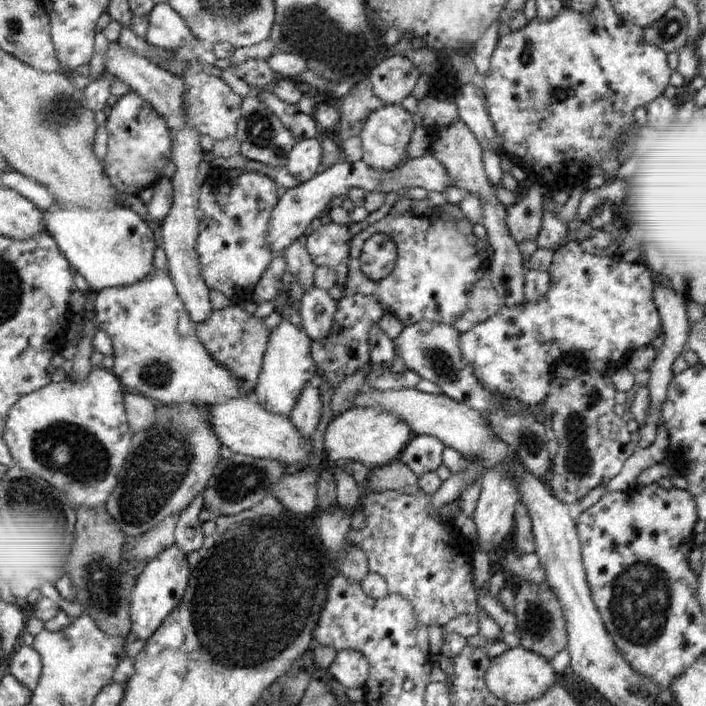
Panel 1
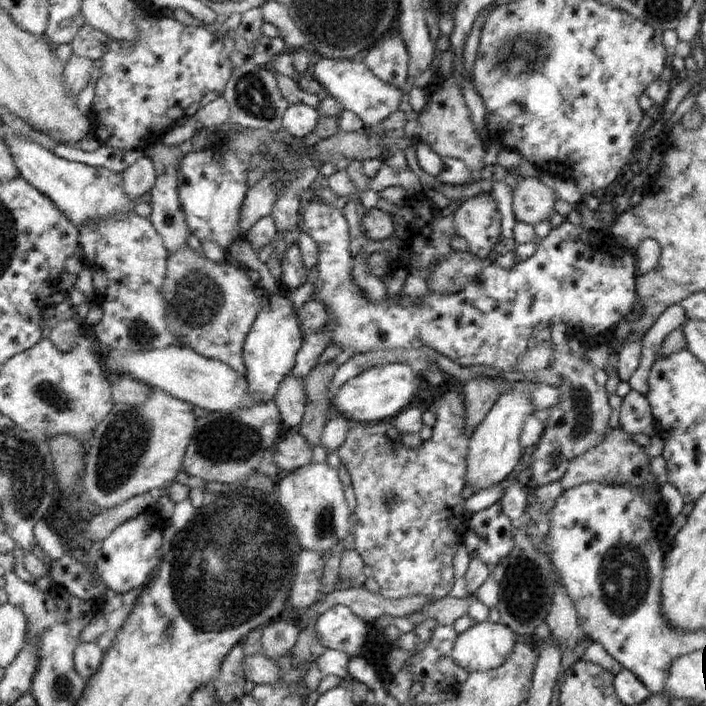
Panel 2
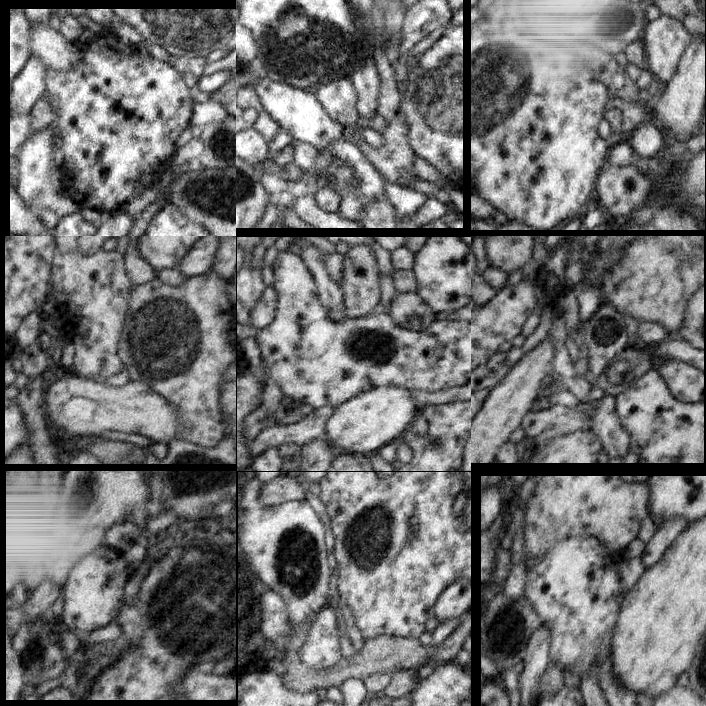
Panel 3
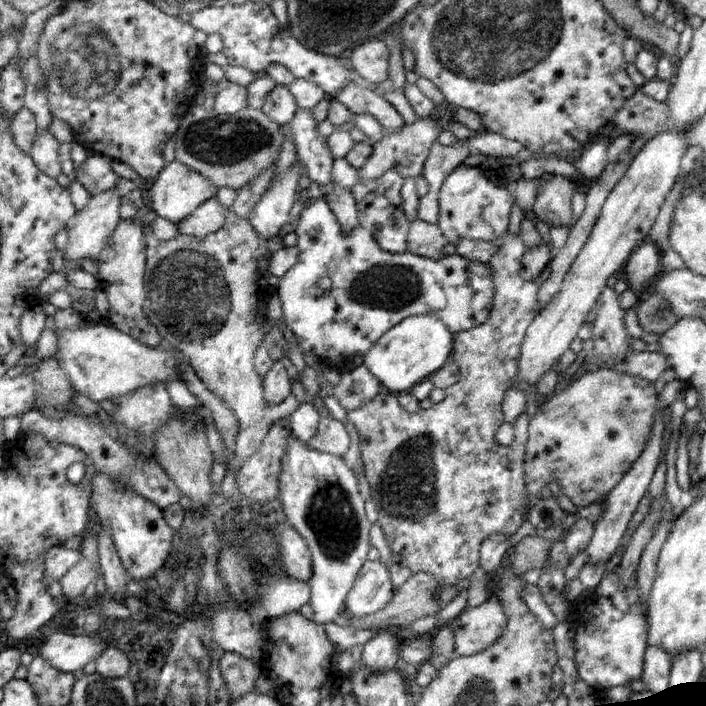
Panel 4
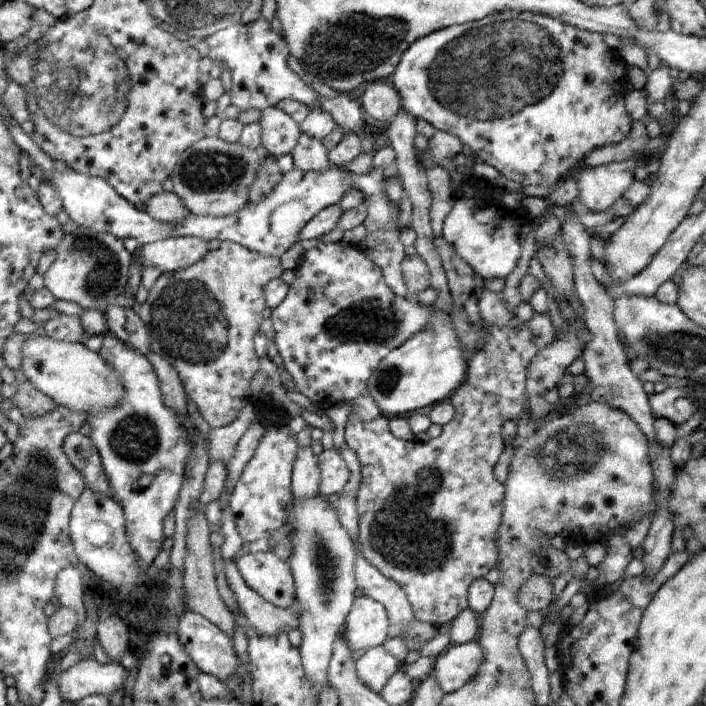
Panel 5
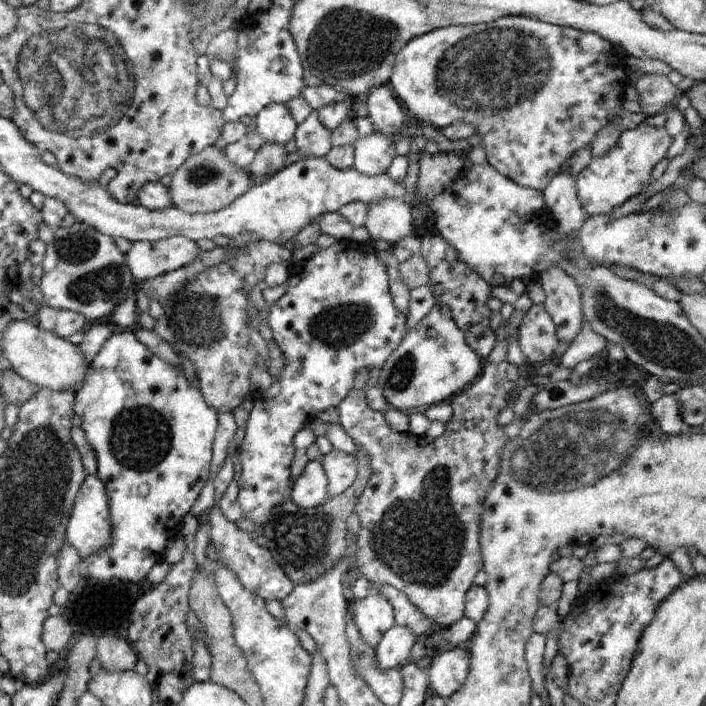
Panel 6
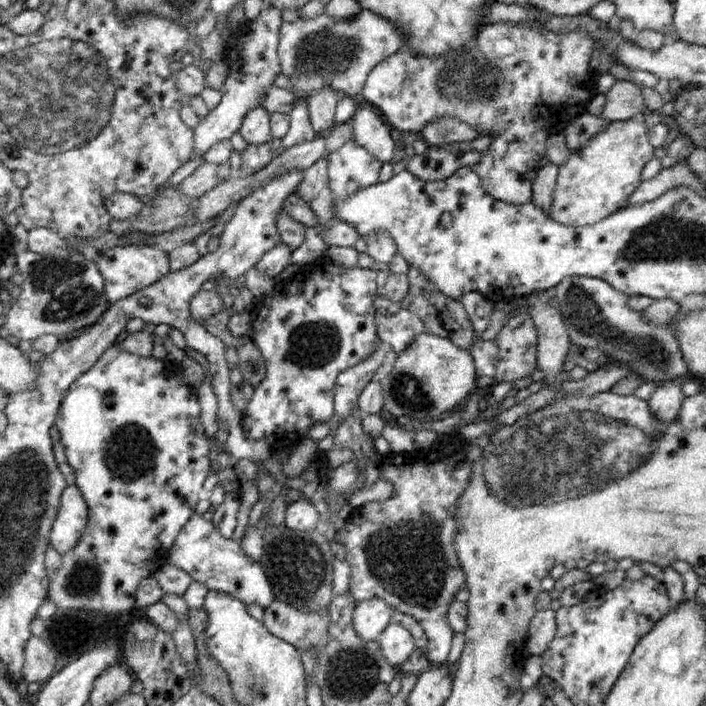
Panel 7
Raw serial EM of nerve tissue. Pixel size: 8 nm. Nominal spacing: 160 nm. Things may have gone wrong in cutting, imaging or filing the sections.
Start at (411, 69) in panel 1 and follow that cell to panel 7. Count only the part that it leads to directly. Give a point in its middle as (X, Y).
(369, 132)

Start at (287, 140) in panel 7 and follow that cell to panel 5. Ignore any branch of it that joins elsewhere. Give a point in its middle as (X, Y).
(310, 155)

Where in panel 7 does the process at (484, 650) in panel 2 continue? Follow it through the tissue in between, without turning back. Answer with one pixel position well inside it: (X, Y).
(433, 687)

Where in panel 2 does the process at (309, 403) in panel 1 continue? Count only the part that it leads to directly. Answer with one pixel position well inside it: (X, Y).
(291, 398)

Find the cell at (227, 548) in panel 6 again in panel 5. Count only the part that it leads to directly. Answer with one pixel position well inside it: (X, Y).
(269, 576)

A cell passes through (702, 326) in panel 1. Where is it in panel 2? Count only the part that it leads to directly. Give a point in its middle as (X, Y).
(704, 341)

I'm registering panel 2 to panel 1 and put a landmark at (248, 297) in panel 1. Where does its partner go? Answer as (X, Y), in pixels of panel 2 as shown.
(234, 262)

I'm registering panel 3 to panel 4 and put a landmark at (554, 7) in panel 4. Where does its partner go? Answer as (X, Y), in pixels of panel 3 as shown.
(531, 65)

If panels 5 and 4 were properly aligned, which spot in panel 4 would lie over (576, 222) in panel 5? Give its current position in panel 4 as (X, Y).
(578, 182)

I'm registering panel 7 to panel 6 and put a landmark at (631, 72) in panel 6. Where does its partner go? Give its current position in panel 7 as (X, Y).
(609, 81)

